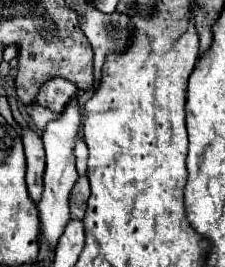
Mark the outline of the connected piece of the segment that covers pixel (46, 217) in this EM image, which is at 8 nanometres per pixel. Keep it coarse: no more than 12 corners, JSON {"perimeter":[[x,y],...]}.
{"perimeter":[[77,96],[41,132],[47,152],[37,210],[41,236],[57,246],[79,178],[73,138]]}

